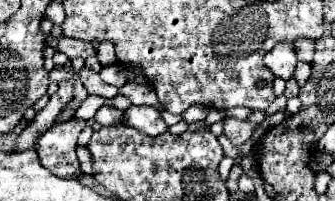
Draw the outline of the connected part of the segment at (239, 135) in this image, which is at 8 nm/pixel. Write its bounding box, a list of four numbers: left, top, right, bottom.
[224,117,256,148]

